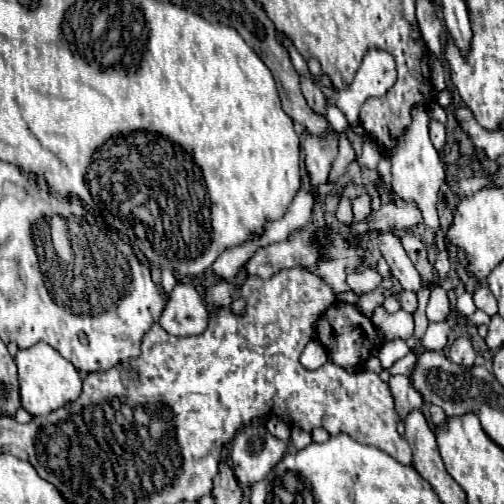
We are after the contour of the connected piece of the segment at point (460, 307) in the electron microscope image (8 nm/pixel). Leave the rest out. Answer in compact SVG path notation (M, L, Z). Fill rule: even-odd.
M461 294L459 298L457 298L457 302L455 302L455 310L457 312L461 312L461 314L465 314L465 316L469 316L469 314L473 314L475 310L477 310L477 306L475 306L475 302L473 302L473 298L471 298L471 294Z

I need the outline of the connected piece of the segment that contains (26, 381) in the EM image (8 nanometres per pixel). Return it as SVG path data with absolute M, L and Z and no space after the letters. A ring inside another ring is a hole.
M35 344L27 350L19 350L15 356L17 372L19 372L19 398L21 408L31 416L43 416L55 412L57 408L73 402L81 394L81 376L73 368L71 362L61 358L49 344Z

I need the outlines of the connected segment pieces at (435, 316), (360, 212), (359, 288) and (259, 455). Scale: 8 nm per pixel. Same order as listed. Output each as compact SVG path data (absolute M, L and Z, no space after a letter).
M441 286L431 292L431 300L427 304L427 318L429 322L443 322L449 318L449 300Z
M367 194L353 200L353 214L355 214L355 220L363 220L369 212L371 212L371 198L369 198Z
M369 268L369 270L363 270L363 272L351 272L347 276L347 284L349 288L353 288L355 294L367 294L367 292L373 292L379 284L381 276L375 268Z
M251 422L243 426L231 446L231 462L237 480L243 486L263 480L263 476L285 456L287 444L273 436L265 422Z

